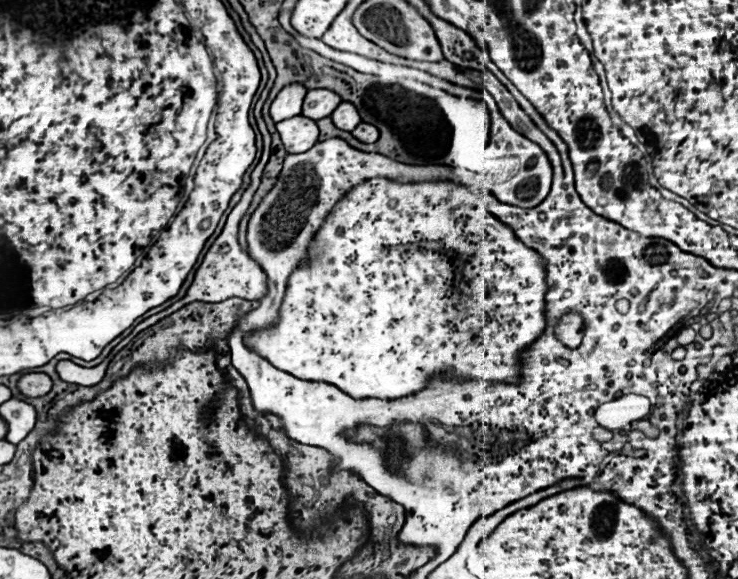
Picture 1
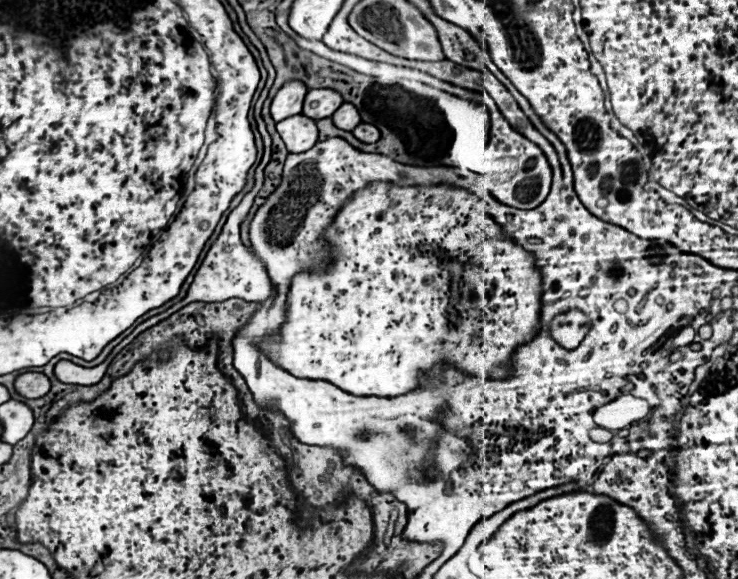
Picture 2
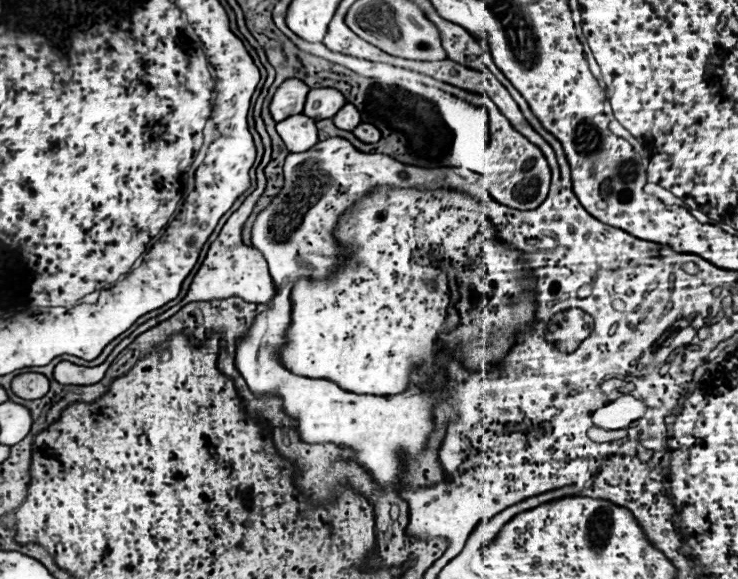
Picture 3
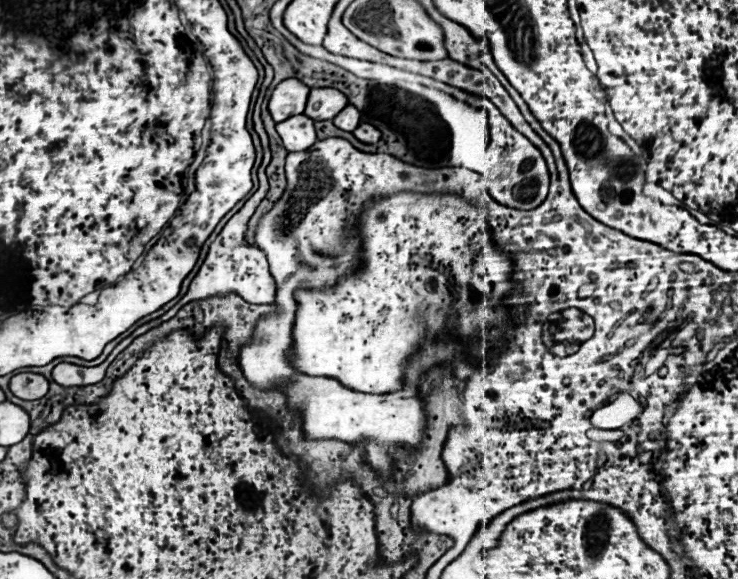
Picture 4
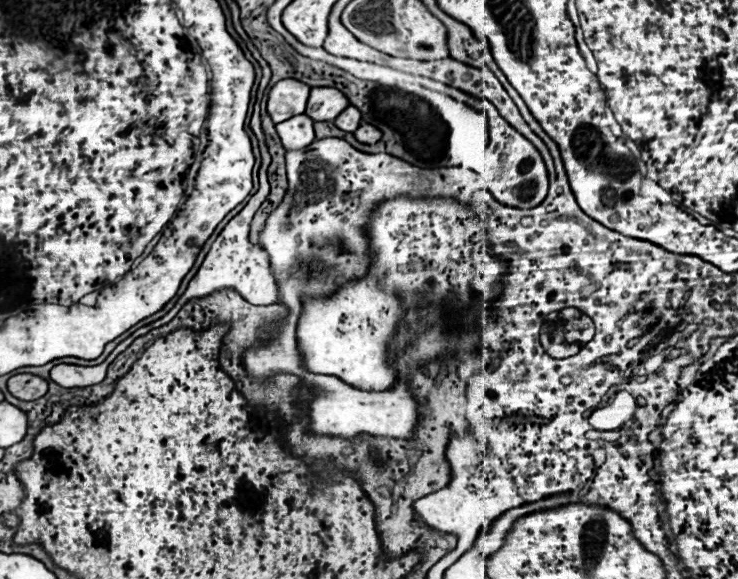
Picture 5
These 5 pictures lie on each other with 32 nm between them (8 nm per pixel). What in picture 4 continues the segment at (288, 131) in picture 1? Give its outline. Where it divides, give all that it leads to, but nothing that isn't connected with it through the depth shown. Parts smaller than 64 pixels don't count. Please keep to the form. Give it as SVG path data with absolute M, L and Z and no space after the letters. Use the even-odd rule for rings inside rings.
M290 116L290 120L278 122L276 130L286 150L290 152L302 152L316 142L314 120L310 120L308 116Z

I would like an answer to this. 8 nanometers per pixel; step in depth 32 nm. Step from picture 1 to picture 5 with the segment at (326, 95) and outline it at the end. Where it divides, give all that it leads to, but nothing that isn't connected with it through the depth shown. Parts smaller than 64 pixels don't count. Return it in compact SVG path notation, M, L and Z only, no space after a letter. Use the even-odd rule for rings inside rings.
M312 88L304 114L316 122L332 122L342 110L348 108L348 104L346 96L336 88Z

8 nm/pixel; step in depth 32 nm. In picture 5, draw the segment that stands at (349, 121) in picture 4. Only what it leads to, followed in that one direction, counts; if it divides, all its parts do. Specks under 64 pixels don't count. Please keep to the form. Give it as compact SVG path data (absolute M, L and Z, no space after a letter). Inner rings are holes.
M350 106L350 108L346 108L346 112L342 112L342 116L338 116L338 120L334 120L334 124L338 128L342 128L344 132L354 132L360 126L360 120L362 120L362 116L360 116L358 108Z

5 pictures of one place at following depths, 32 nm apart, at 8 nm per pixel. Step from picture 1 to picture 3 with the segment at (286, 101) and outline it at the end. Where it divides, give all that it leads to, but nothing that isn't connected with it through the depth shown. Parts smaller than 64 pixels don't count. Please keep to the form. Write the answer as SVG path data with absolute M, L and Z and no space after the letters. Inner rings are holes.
M286 80L282 84L282 88L278 88L272 98L272 104L270 104L272 118L276 122L282 122L288 116L302 114L308 90L310 88L306 88L306 84L302 84L300 80Z

